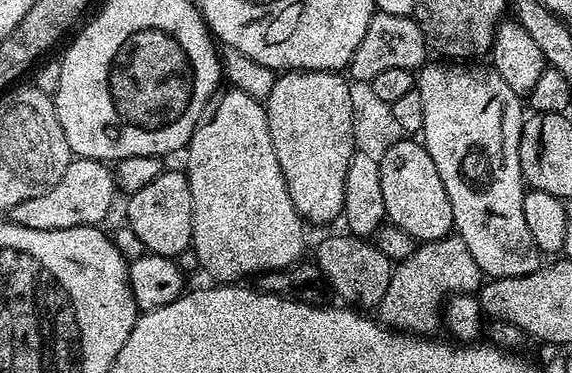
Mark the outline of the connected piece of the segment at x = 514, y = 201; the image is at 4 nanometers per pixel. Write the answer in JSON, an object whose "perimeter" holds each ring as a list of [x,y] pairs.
{"perimeter":[[[434,61],[421,67],[416,74],[416,88],[420,92],[420,100],[424,100],[420,141],[426,147],[428,156],[432,156],[432,164],[436,164],[440,180],[444,180],[444,188],[452,204],[454,230],[462,237],[464,244],[468,244],[468,252],[484,259],[487,275],[499,278],[528,276],[540,268],[540,251],[524,220],[524,183],[520,168],[523,99],[512,92],[512,88],[508,88],[508,84],[504,84],[504,80],[489,65]]]}

